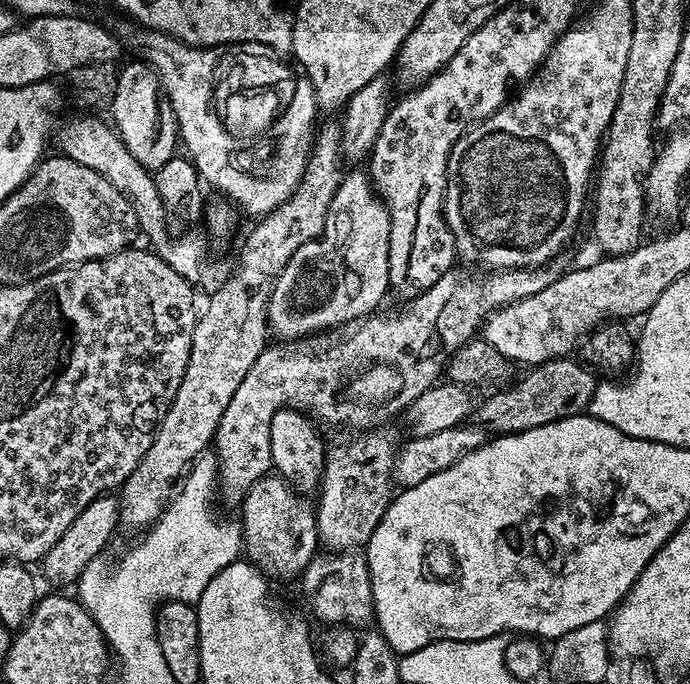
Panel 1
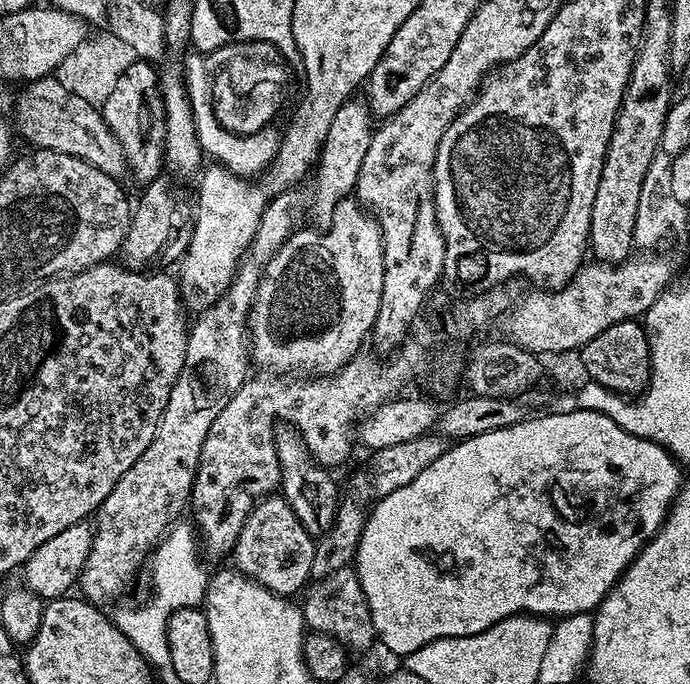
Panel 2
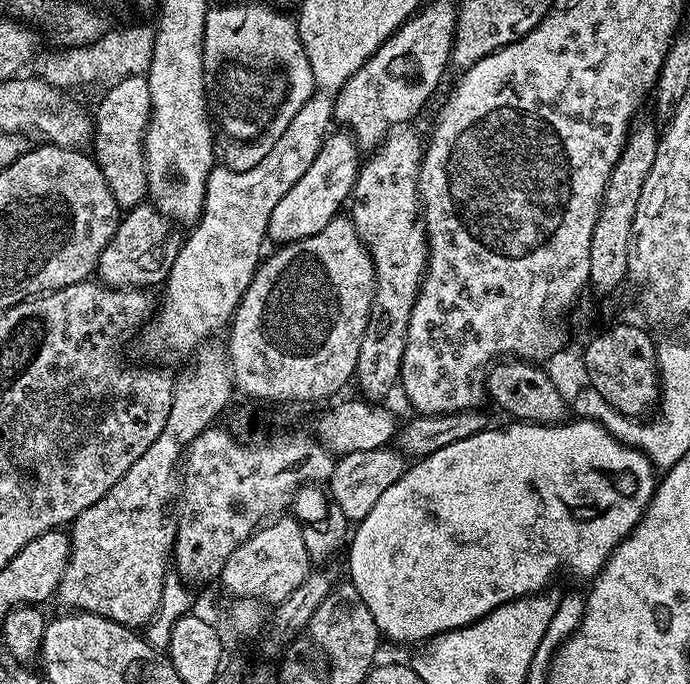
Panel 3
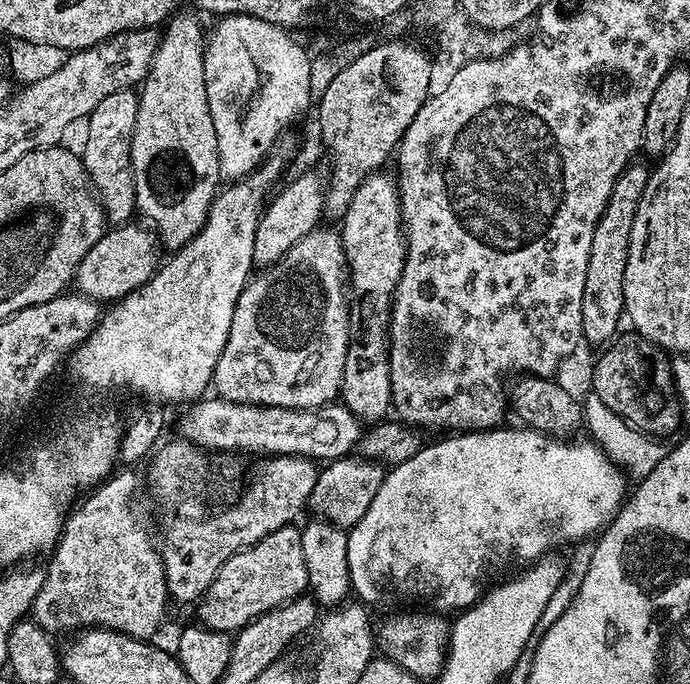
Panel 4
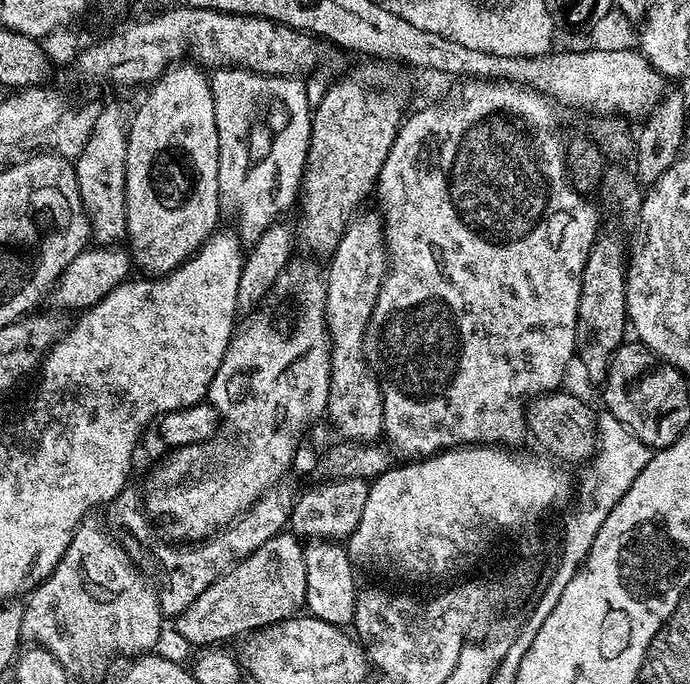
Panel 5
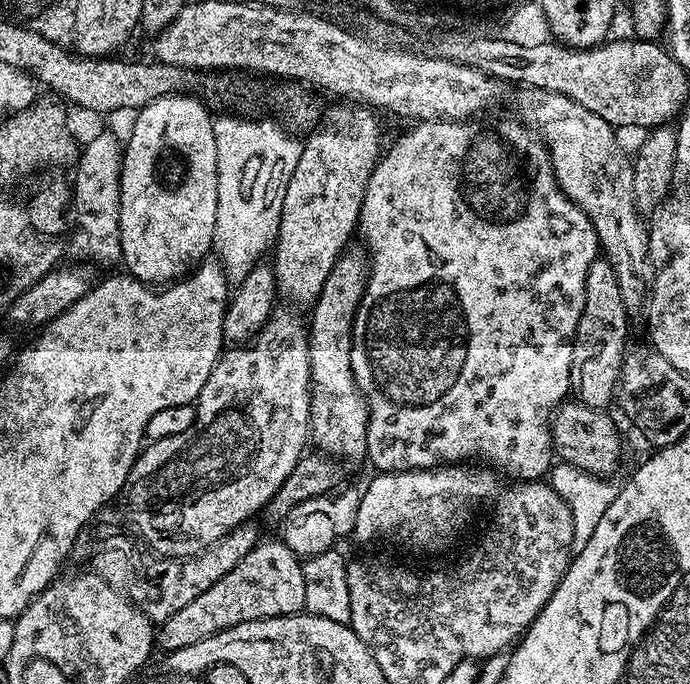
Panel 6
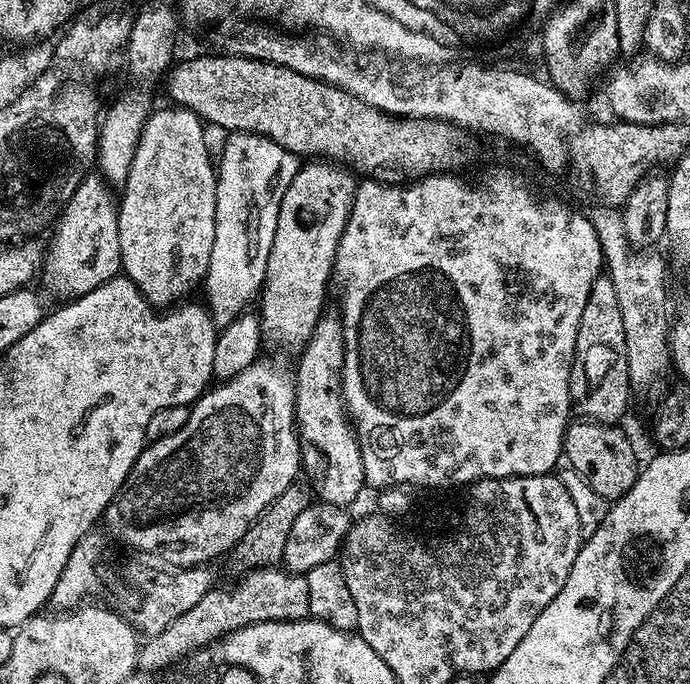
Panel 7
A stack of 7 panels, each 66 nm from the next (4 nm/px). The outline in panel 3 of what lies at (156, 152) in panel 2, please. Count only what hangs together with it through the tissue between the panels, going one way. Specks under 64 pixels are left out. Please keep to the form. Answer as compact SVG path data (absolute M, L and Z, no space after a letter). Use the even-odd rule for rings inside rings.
M147 75L124 77L104 93L96 112L94 108L94 159L110 186L110 194L114 194L114 202L118 202L120 209L127 210L145 203L148 195L144 131L148 129L152 107Z

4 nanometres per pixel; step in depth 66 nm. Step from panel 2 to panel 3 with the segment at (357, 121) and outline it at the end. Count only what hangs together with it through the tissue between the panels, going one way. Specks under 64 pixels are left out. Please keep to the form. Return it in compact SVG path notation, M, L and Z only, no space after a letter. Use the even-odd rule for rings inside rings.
M347 130L329 131L324 137L324 144L318 150L318 158L310 162L310 170L282 194L282 202L274 206L274 214L270 214L267 239L273 245L292 244L295 240L310 238L326 226L341 211L340 208L349 203L352 188L356 185L356 173L360 171L362 152L356 143L356 137Z

